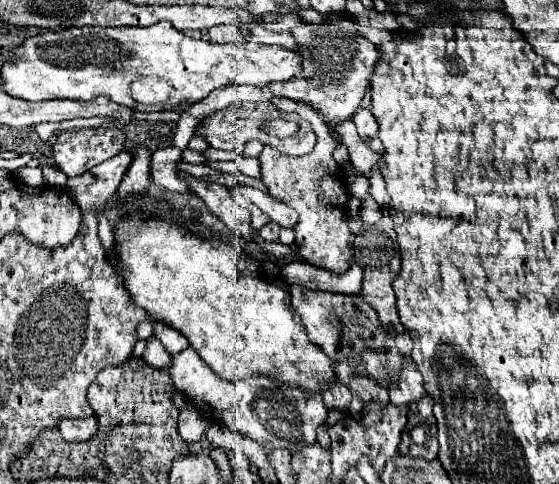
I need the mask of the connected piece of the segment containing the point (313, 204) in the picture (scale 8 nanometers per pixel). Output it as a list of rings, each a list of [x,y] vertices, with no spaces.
[[[315,113],[311,115],[309,119],[319,119],[319,127],[317,127],[317,145],[315,149],[309,153],[309,155],[303,155],[303,157],[289,157],[289,155],[283,155],[279,151],[273,151],[273,149],[263,149],[259,153],[259,161],[261,161],[261,181],[267,185],[269,193],[277,199],[281,199],[283,203],[287,203],[289,207],[293,207],[299,215],[299,223],[295,227],[295,241],[299,245],[299,257],[303,257],[309,265],[315,265],[315,267],[321,267],[321,269],[327,269],[331,273],[345,273],[349,269],[349,257],[351,257],[351,249],[349,249],[349,237],[351,231],[349,231],[349,225],[345,221],[347,217],[347,189],[343,185],[343,169],[333,161],[331,153],[335,151],[337,143],[335,139],[331,137],[331,131],[327,127],[327,123]]]

